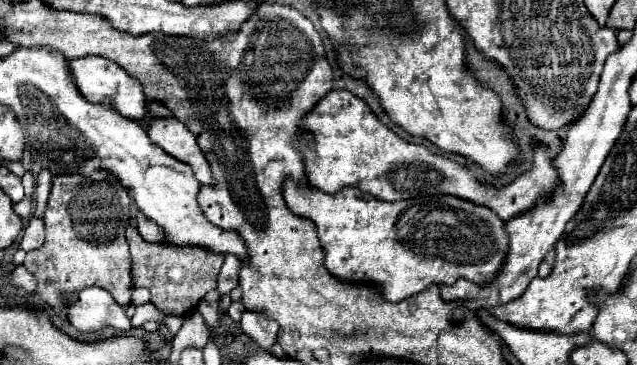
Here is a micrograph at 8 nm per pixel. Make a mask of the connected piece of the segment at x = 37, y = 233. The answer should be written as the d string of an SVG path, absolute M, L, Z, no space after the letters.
M31 218L29 224L27 224L25 230L23 230L23 238L21 238L19 246L21 246L25 252L29 252L29 250L35 250L35 248L41 248L43 240L45 240L45 226L43 226L43 220Z

